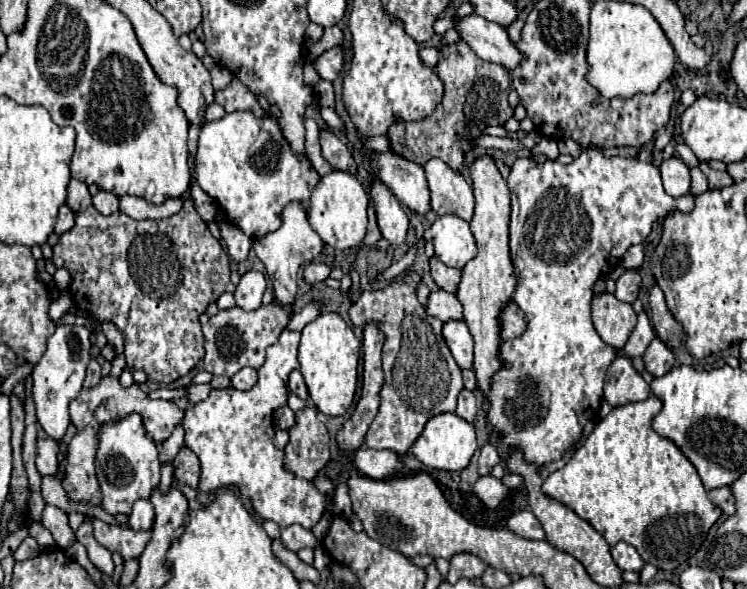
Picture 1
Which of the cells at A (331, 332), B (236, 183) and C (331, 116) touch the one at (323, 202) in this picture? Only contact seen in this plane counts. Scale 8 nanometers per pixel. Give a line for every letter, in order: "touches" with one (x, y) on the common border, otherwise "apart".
A: apart
B: touches (312, 192)
C: apart

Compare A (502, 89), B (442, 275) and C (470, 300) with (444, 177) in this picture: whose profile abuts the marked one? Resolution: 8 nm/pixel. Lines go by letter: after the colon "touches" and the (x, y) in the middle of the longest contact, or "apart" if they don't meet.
A: touches (442, 161)
B: apart
C: touches (474, 203)

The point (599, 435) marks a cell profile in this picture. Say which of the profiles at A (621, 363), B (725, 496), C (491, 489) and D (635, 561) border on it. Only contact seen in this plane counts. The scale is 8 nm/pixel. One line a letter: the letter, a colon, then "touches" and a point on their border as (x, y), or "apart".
A: touches (633, 401)
B: touches (712, 502)
C: apart
D: touches (632, 547)

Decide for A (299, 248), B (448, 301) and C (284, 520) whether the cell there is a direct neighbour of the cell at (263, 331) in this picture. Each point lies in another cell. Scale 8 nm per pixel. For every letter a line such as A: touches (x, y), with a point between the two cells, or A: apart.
A: touches (283, 308)
B: apart
C: touches (270, 345)

